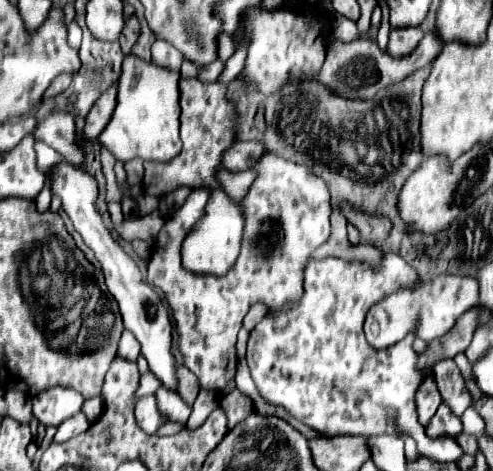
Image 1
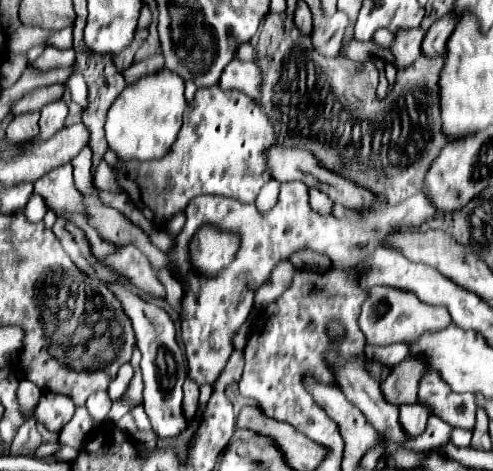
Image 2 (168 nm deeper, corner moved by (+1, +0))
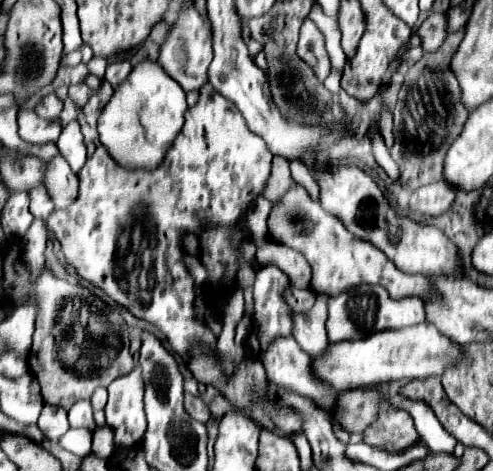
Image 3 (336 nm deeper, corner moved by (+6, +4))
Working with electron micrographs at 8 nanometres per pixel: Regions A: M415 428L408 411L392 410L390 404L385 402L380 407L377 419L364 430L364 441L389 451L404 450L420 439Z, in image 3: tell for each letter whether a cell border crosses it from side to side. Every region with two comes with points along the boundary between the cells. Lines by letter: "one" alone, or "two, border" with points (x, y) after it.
A: one

